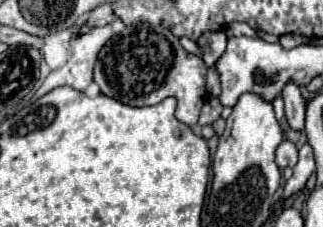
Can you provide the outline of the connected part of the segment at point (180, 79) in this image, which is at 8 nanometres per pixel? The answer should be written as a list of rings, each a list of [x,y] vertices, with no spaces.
[[[133,24],[121,34],[115,34],[99,52],[95,64],[95,82],[105,96],[111,96],[129,106],[151,106],[163,98],[177,98],[177,120],[193,126],[207,100],[205,90],[207,66],[201,56],[189,54],[171,30],[163,26]]]

